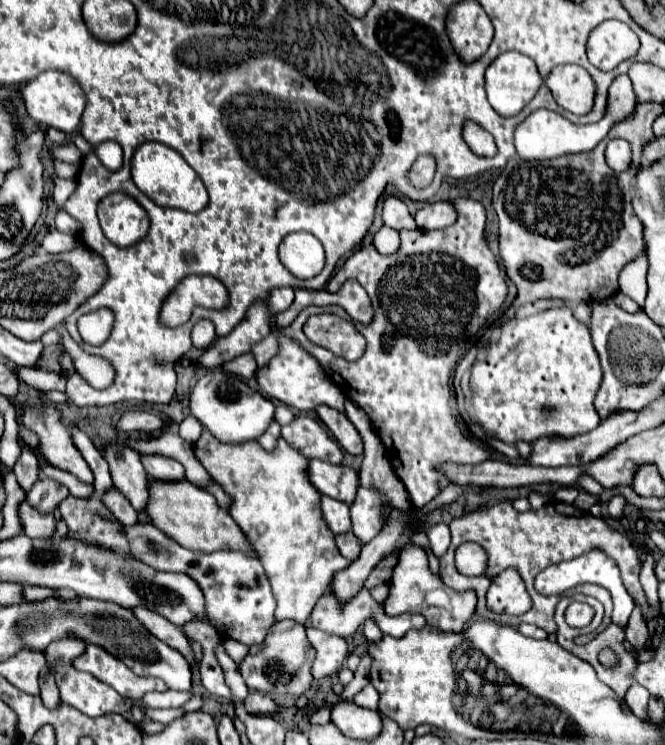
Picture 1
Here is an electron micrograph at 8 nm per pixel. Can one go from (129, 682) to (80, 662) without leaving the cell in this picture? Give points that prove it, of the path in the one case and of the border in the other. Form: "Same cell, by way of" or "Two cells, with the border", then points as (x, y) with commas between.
Same cell, by way of (121, 682)

